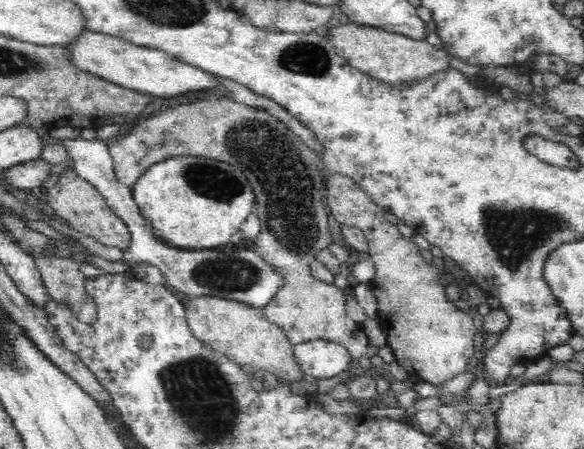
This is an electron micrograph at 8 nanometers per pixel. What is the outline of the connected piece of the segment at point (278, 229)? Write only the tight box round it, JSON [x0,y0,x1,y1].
[108,96,368,362]

